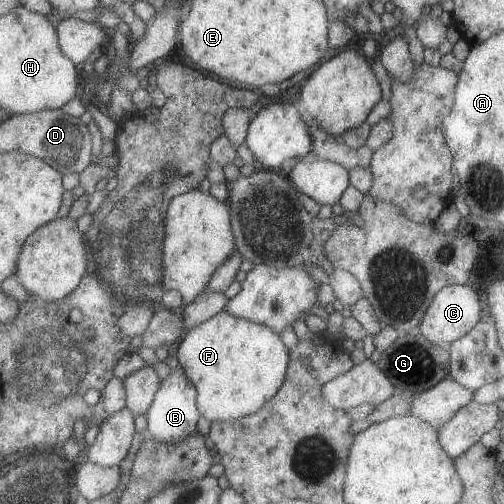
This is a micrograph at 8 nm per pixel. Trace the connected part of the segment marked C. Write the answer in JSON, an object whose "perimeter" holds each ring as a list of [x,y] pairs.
{"perimeter":[[[451,285],[442,288],[430,304],[422,323],[419,325],[422,335],[432,344],[448,347],[454,340],[466,336],[480,321],[480,296],[474,287],[467,285]]]}

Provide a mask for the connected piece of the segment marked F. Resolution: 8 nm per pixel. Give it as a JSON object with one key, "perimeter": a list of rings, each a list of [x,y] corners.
{"perimeter":[[[226,310],[206,320],[203,324],[189,329],[174,350],[179,366],[184,368],[188,380],[194,384],[198,392],[199,414],[209,421],[236,420],[236,418],[258,412],[282,387],[290,361],[289,349],[278,332],[274,332],[270,326],[256,324],[240,316],[228,314]]]}

